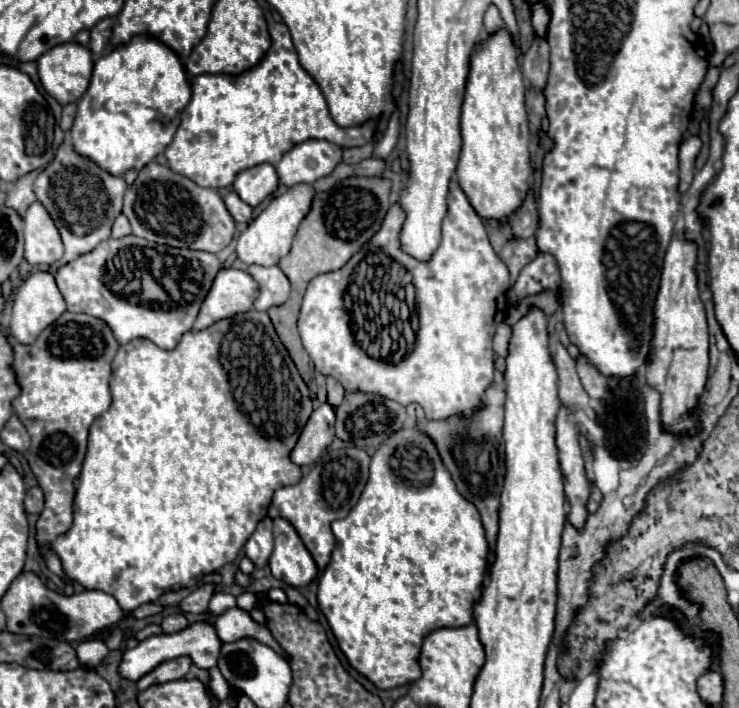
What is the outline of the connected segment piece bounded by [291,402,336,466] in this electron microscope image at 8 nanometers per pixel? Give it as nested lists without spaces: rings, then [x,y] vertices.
[[[327,402],[316,408],[291,452],[291,460],[299,466],[313,464],[335,437],[335,420],[334,408]]]

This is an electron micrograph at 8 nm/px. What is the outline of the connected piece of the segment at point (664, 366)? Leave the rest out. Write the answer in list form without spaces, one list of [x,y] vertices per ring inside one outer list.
[[[673,234],[665,254],[661,286],[655,302],[655,326],[651,362],[647,364],[647,384],[661,392],[661,418],[671,432],[697,432],[697,416],[689,414],[707,382],[709,338],[705,308],[697,290],[697,244]]]

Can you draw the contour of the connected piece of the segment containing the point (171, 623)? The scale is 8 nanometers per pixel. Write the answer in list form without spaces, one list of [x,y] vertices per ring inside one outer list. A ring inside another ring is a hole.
[[[171,614],[171,616],[165,616],[163,622],[161,622],[161,628],[163,628],[163,634],[175,634],[175,632],[181,632],[183,628],[187,628],[187,618],[183,614]]]

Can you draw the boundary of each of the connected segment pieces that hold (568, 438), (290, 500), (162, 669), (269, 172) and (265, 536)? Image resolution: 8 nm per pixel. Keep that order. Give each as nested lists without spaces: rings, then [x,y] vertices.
[[[561,408],[557,414],[557,448],[559,464],[563,472],[565,500],[569,504],[569,522],[575,528],[583,528],[587,518],[587,498],[589,498],[589,480],[585,474],[585,462],[579,448],[579,432],[573,422],[569,422],[567,410]]]
[[[355,446],[335,450],[335,456],[331,452],[327,452],[327,456],[321,458],[297,486],[285,486],[273,494],[273,500],[269,506],[269,516],[285,518],[293,524],[293,528],[299,532],[305,548],[311,552],[313,560],[317,562],[317,566],[321,570],[329,564],[331,550],[335,546],[335,536],[331,534],[331,522],[347,516],[347,512],[355,506],[355,500],[359,500],[359,496],[367,484],[369,462],[371,462],[369,454]]]
[[[179,656],[179,658],[167,660],[163,664],[159,664],[155,670],[151,670],[149,674],[145,674],[143,678],[137,680],[137,692],[145,690],[145,688],[149,688],[153,684],[181,680],[189,672],[189,666],[191,666],[191,658],[189,656]]]
[[[259,164],[247,168],[239,172],[233,182],[233,190],[249,206],[259,206],[269,194],[277,190],[277,186],[279,186],[279,178],[271,164]]]
[[[263,518],[243,548],[245,556],[255,564],[255,568],[263,568],[273,552],[271,524],[273,524],[271,518]]]

